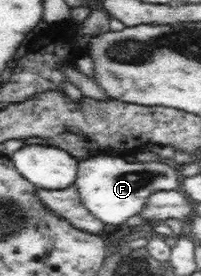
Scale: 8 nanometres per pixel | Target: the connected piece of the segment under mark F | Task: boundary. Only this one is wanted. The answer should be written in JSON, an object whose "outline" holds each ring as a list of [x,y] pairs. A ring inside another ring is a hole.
{"outline":[[[96,156],[92,160],[86,160],[80,163],[77,168],[77,177],[74,182],[79,198],[83,206],[96,219],[100,219],[104,224],[122,224],[126,218],[140,214],[142,209],[146,206],[149,196],[159,190],[177,190],[180,189],[183,176],[180,171],[170,164],[164,162],[125,162],[120,157],[112,156]]]}

